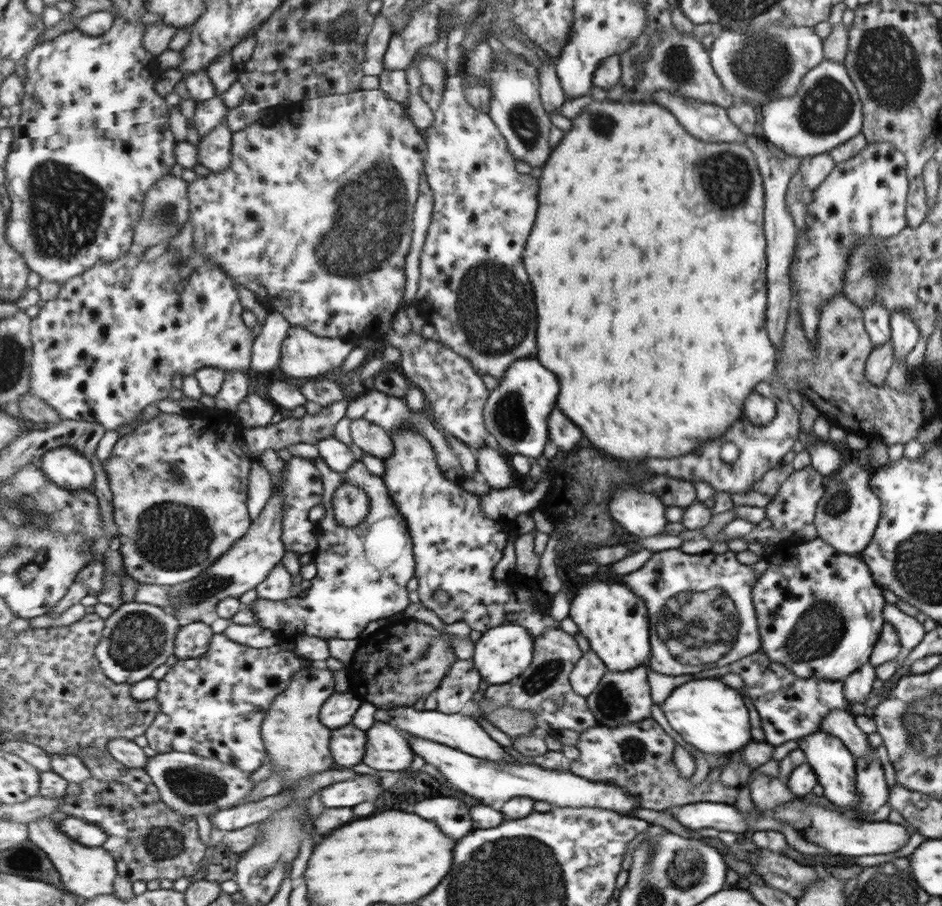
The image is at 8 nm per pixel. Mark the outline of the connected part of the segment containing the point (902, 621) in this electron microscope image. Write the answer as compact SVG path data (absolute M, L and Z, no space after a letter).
M885 603L882 608L882 619L896 630L903 653L920 643L923 635L922 624L915 617L903 613L893 603Z

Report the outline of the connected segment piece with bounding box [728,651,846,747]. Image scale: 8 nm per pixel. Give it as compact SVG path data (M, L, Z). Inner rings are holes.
M761 651L752 652L738 661L728 664L729 673L740 676L742 692L755 707L763 730L765 743L779 746L790 740L814 733L819 721L834 708L845 709L841 680L821 678L797 678L791 671L777 662L765 660Z

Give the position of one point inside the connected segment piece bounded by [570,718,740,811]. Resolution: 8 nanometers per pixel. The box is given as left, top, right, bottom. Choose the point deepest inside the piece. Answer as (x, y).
(637, 757)

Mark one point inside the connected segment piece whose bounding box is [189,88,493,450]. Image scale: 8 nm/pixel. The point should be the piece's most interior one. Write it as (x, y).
(316, 214)

